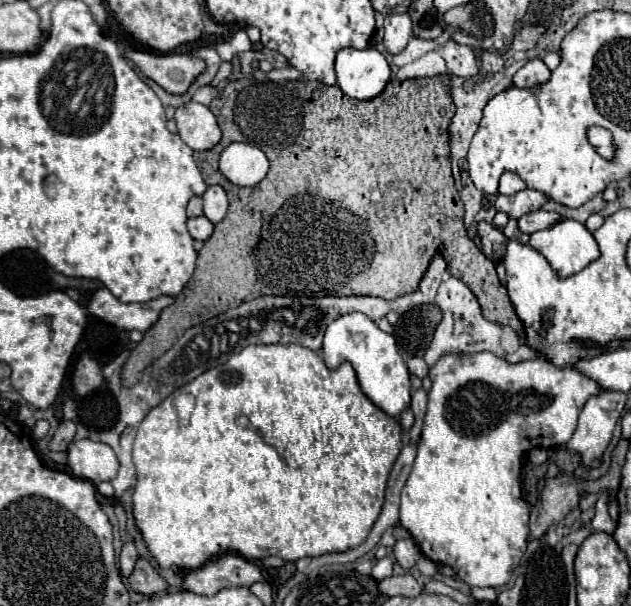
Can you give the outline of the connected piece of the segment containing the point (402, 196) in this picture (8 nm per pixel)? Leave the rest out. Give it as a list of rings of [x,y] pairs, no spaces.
[[[448,75],[406,81],[392,79],[386,89],[370,101],[348,99],[338,85],[330,87],[314,81],[314,103],[310,103],[310,121],[306,119],[306,135],[302,135],[302,155],[298,155],[298,163],[290,163],[278,183],[274,183],[274,175],[266,175],[264,181],[254,187],[254,195],[262,199],[262,211],[266,211],[270,219],[262,219],[254,207],[234,207],[234,199],[230,199],[226,217],[214,225],[214,233],[198,253],[194,275],[200,275],[188,281],[174,299],[174,305],[160,313],[160,319],[130,351],[132,355],[122,367],[122,385],[136,385],[142,371],[164,355],[186,329],[226,309],[238,307],[242,301],[252,301],[262,295],[374,295],[396,299],[412,293],[418,289],[430,259],[440,247],[446,249],[450,273],[462,279],[476,295],[484,317],[492,323],[508,325],[524,337],[522,321],[510,303],[506,287],[498,281],[496,265],[474,245],[464,229],[464,205],[450,171],[448,125],[454,109]]]

